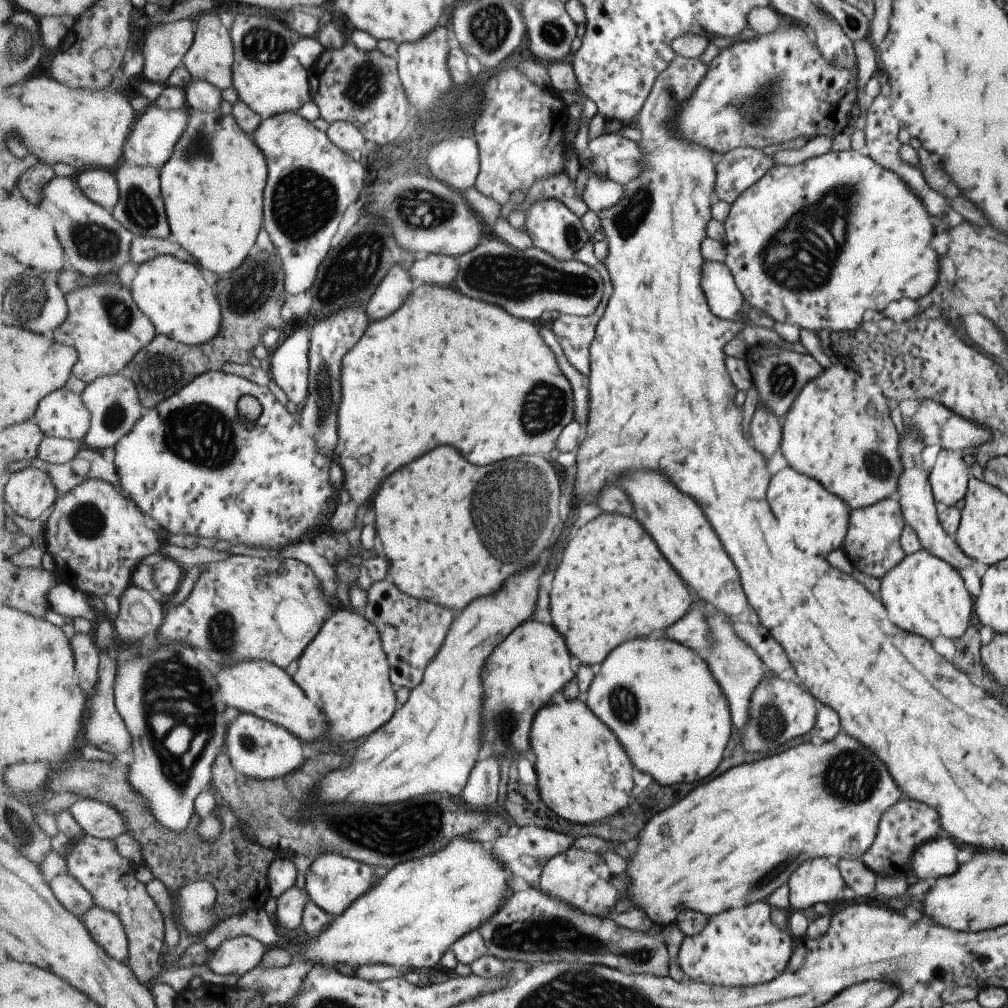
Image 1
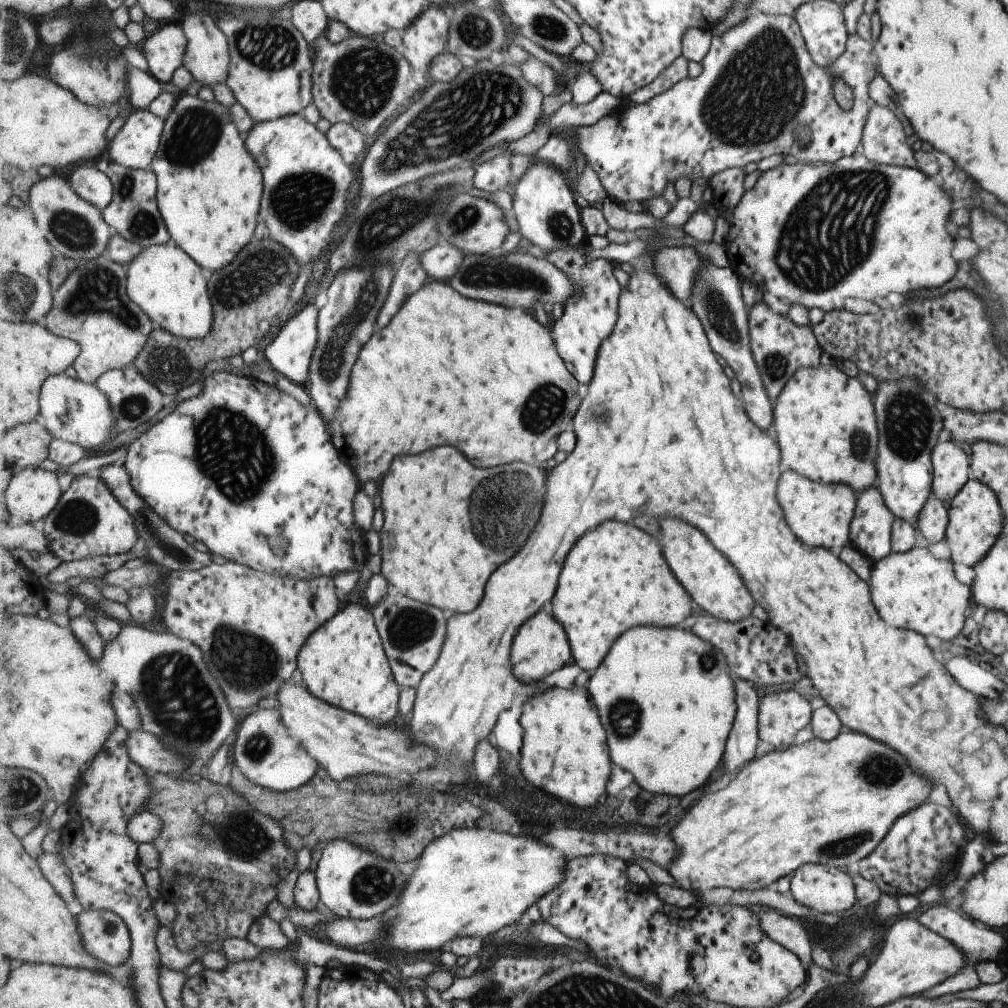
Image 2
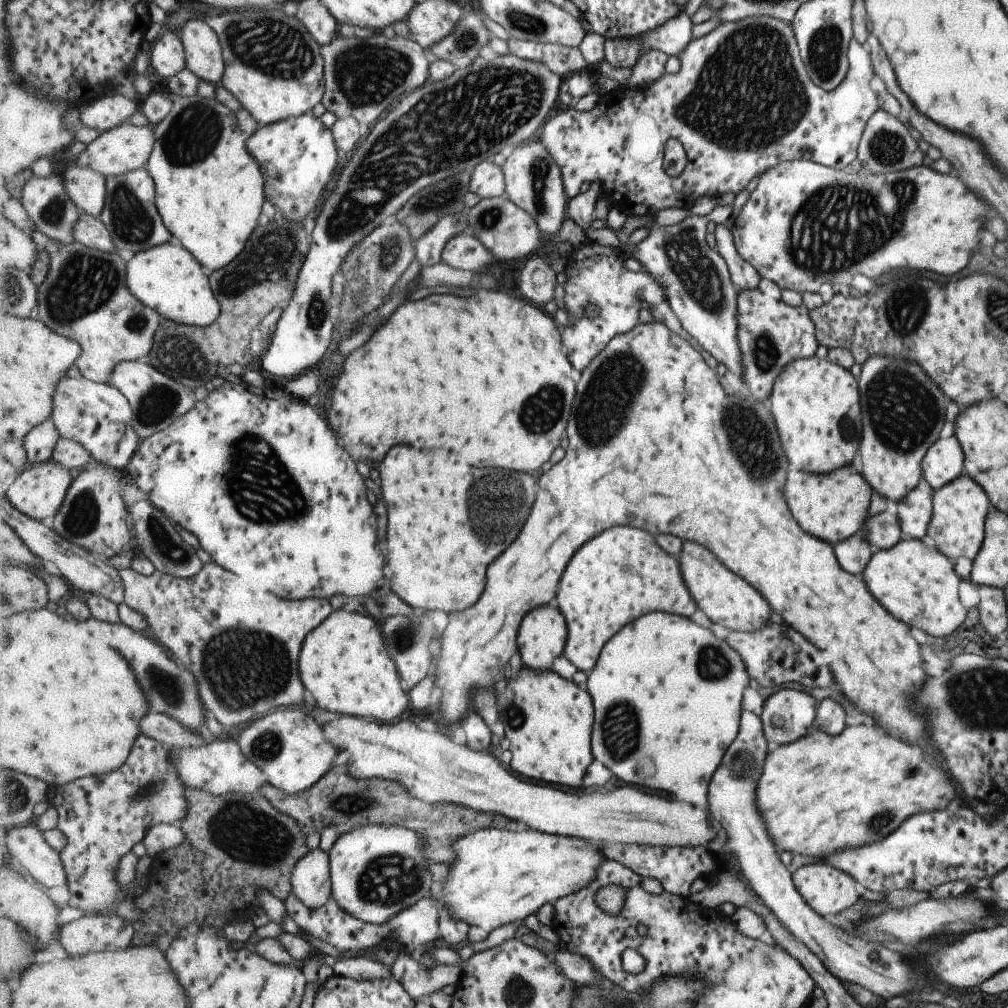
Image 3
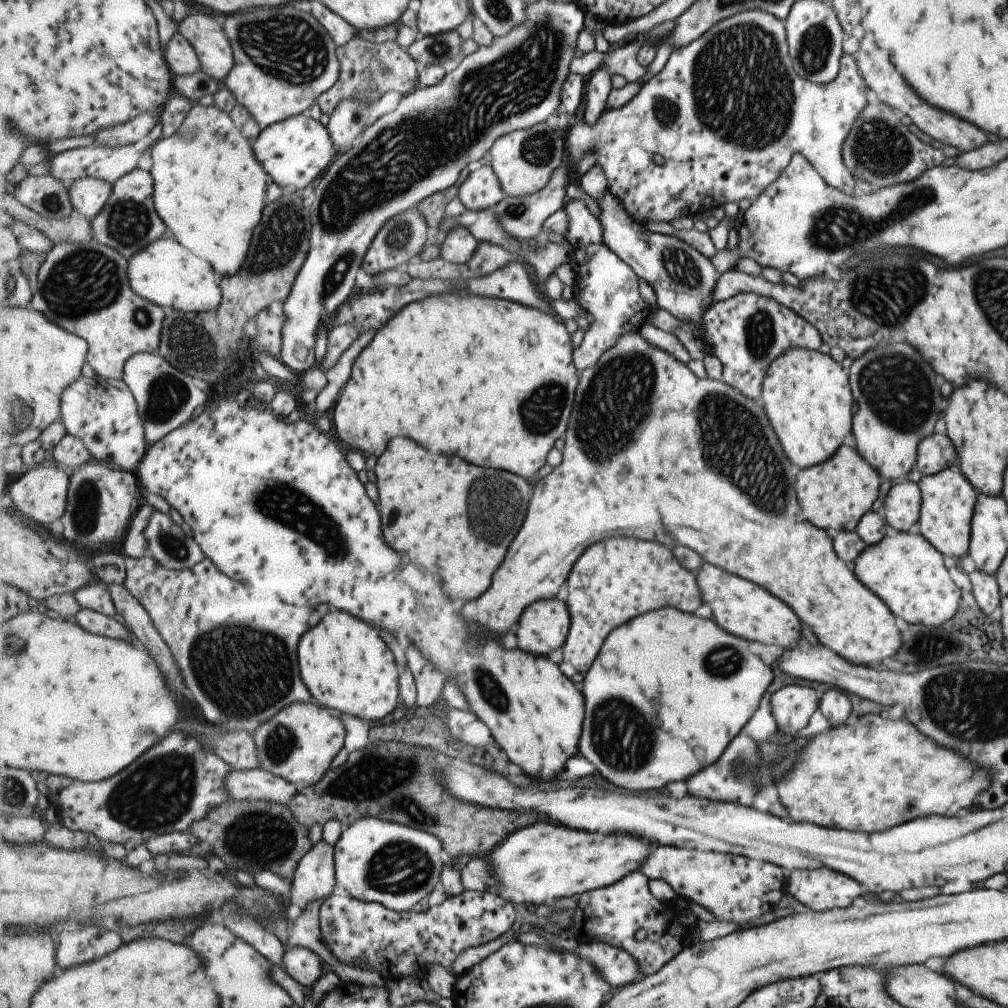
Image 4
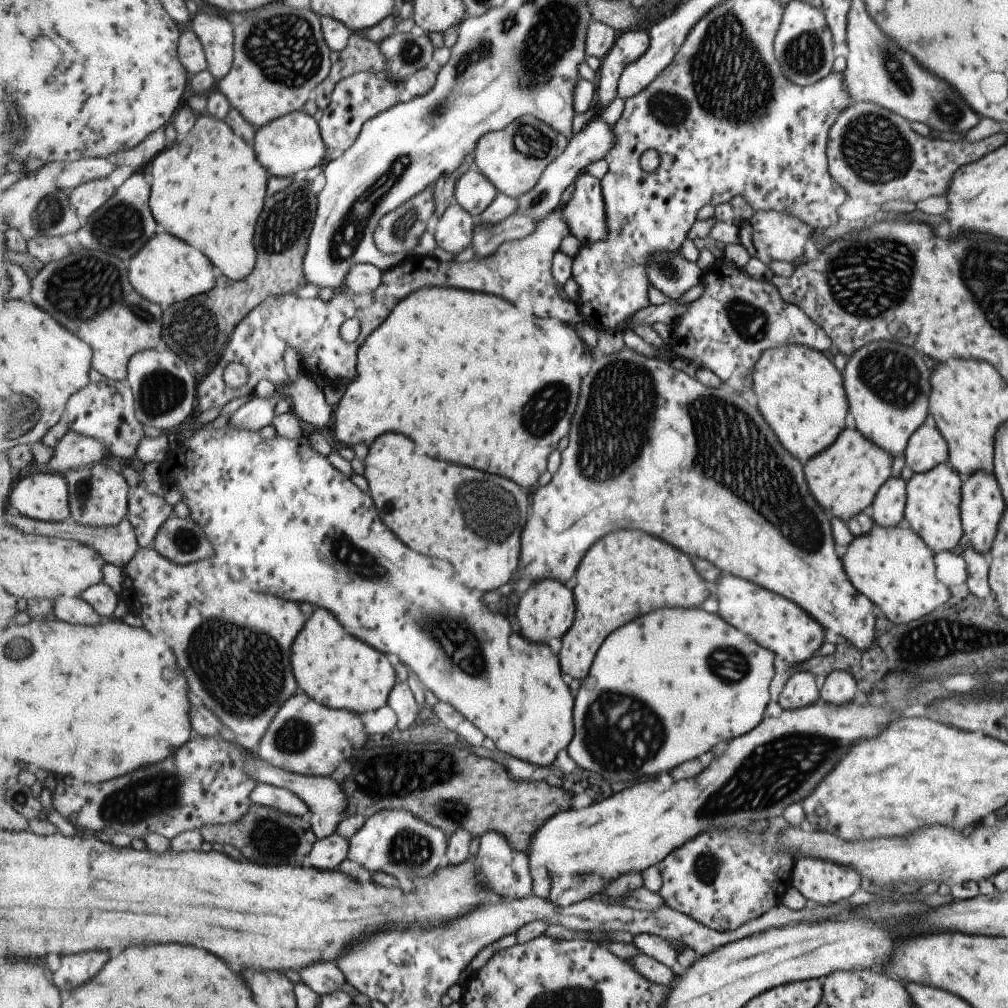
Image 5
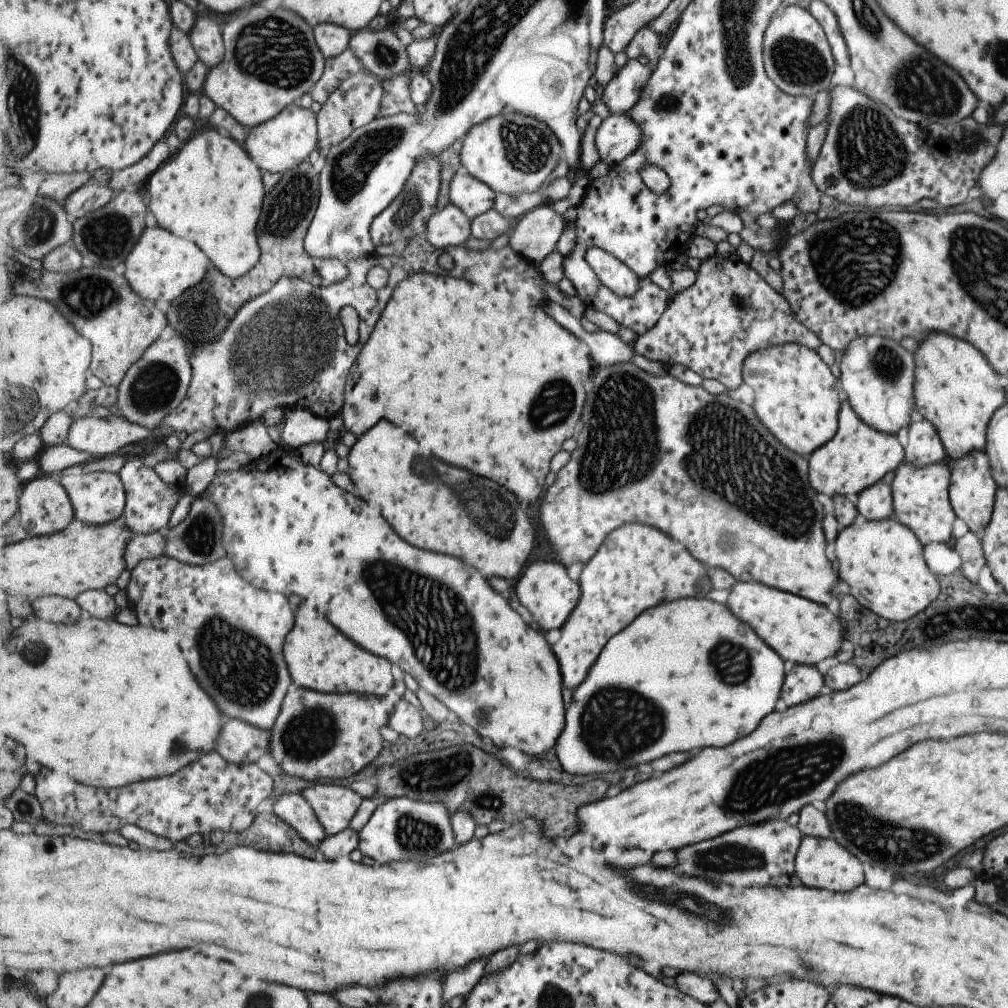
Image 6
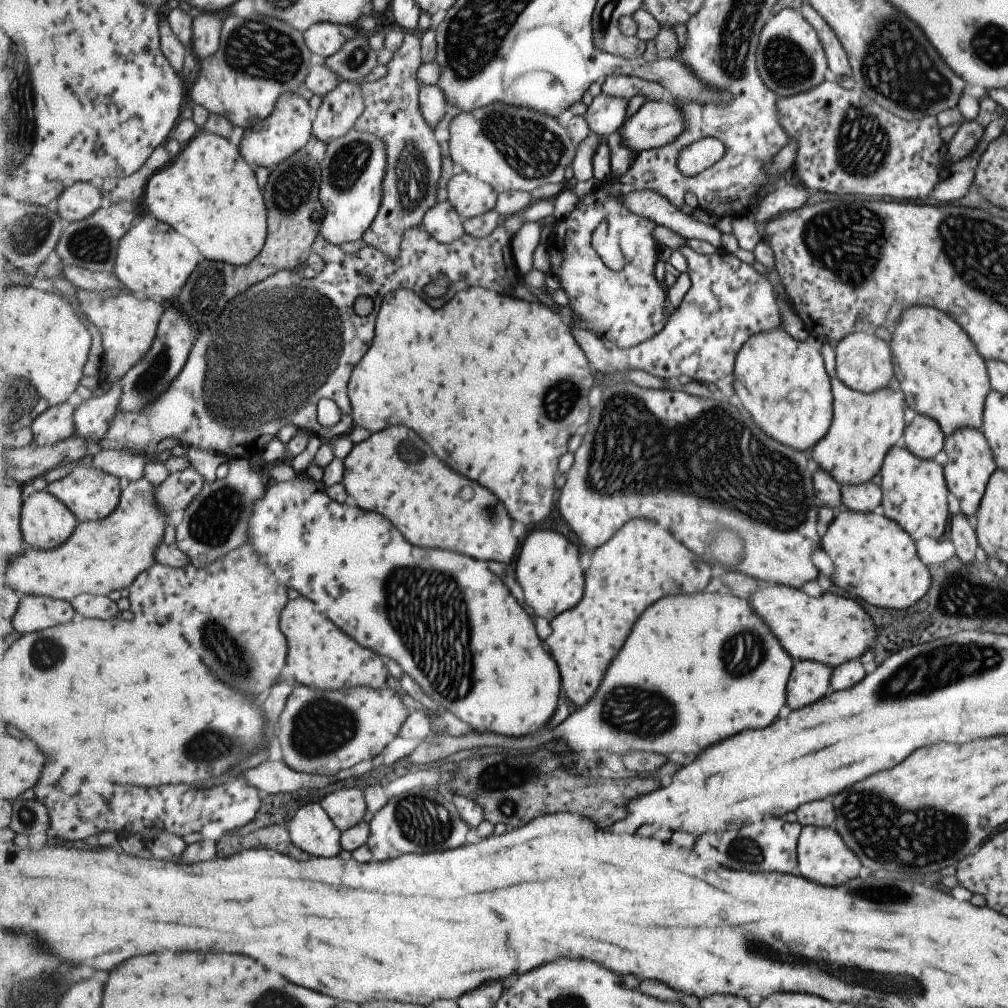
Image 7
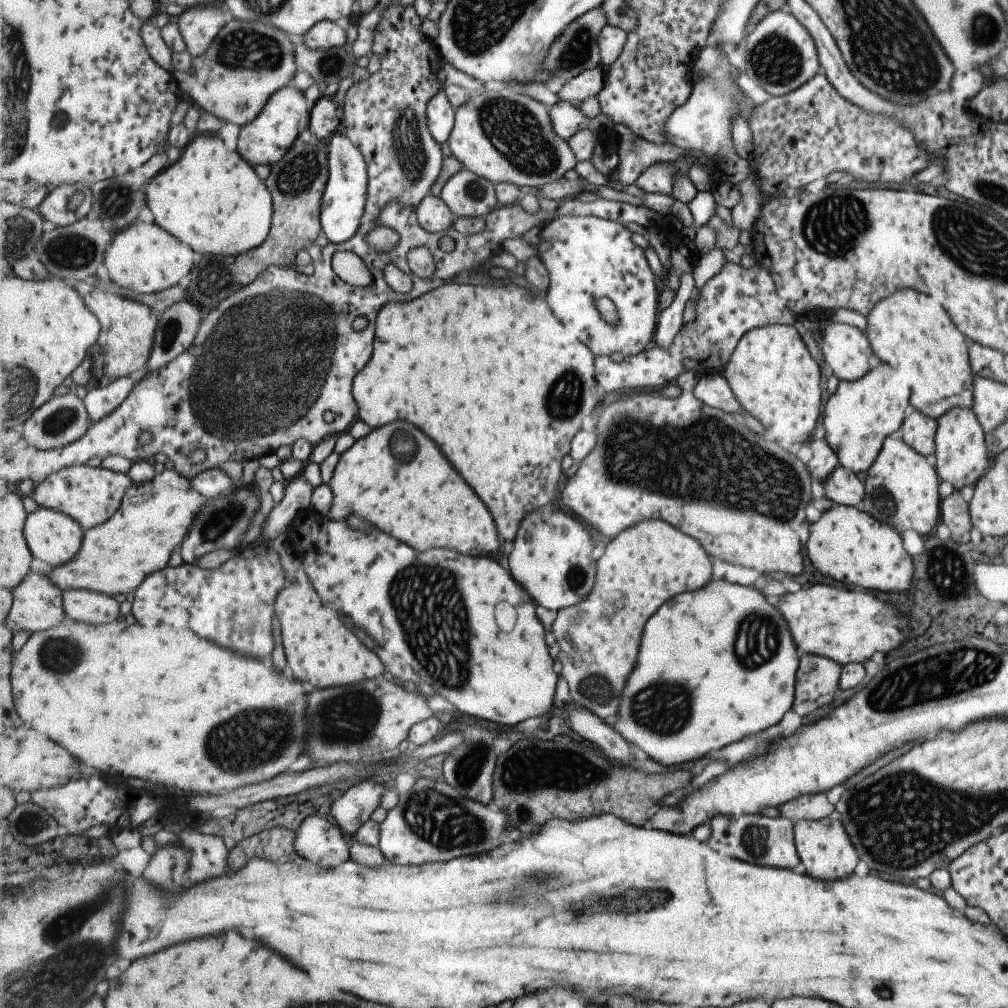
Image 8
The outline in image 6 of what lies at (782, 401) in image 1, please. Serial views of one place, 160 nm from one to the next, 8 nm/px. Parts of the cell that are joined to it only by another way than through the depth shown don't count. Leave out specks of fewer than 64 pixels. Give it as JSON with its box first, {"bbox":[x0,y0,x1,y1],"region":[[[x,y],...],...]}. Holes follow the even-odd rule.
{"bbox":[632,252,821,391],"region":[[[733,252],[726,256],[714,254],[703,259],[696,270],[696,275],[695,284],[691,288],[675,293],[670,307],[657,326],[632,343],[633,350],[637,354],[648,360],[659,360],[669,367],[682,364],[701,378],[717,379],[728,391],[735,390],[743,384],[743,363],[755,351],[785,343],[797,343],[816,351],[821,344],[815,332],[801,324],[792,314],[781,294],[775,292],[749,263],[740,260]]]}

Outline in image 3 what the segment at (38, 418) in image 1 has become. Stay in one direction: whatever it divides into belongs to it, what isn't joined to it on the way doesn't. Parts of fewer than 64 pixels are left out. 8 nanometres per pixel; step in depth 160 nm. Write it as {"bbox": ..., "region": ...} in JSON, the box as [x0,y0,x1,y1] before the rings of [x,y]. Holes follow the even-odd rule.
{"bbox":[50,377,142,471],"region":[[[84,377],[63,379],[55,388],[54,412],[50,418],[62,438],[81,444],[92,455],[94,463],[111,469],[125,471],[142,443],[134,427],[134,409],[113,384],[97,383]]]}

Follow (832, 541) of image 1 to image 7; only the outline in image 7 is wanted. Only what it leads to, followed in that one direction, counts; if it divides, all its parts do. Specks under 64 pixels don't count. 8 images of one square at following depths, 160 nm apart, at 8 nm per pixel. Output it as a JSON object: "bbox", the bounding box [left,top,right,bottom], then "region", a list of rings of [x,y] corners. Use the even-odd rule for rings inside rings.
{"bbox":[812,377,904,486],"region":[[[837,377],[830,380],[832,394],[832,417],[830,427],[823,438],[812,448],[817,467],[828,472],[839,486],[864,483],[881,468],[886,452],[901,444],[903,425],[904,394],[898,384],[875,392],[862,393],[851,390]]]}

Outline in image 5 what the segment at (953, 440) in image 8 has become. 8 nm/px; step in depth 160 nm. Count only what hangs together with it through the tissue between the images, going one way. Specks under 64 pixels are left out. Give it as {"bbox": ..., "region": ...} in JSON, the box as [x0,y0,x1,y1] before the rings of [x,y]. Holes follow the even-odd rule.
{"bbox":[959,472,1005,554],"region":[[[972,472],[963,478],[960,488],[959,518],[962,532],[969,538],[969,546],[977,552],[987,554],[988,548],[996,535],[996,528],[1005,508],[1002,494],[992,473]]]}

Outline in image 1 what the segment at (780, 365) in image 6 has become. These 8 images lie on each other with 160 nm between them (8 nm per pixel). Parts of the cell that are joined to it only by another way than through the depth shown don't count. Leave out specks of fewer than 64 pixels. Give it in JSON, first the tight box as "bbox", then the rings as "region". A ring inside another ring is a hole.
{"bbox":[781,364,901,508],"region":[[[842,364],[823,369],[815,379],[805,384],[789,412],[781,419],[781,452],[787,466],[803,472],[827,491],[836,494],[849,508],[863,508],[885,497],[896,498],[896,482],[901,472],[898,457],[898,434],[889,419],[886,400],[880,388],[870,378],[863,378]]]}

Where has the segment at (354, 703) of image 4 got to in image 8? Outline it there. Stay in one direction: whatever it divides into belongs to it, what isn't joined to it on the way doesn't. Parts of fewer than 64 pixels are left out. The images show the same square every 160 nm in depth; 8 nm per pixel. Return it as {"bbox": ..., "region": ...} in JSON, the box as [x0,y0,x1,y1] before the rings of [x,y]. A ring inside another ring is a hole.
{"bbox":[275,584,385,688],"region":[[[289,584],[278,594],[275,610],[283,624],[285,654],[289,668],[299,680],[309,680],[317,688],[347,686],[363,680],[377,679],[385,672],[381,658],[363,648],[363,642],[343,622],[339,612],[325,606],[313,584]]]}

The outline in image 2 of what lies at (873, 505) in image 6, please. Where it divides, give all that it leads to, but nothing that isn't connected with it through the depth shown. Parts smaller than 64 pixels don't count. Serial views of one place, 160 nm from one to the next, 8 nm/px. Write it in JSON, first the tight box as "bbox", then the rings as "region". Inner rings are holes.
{"bbox":[914,493,947,542],"region":[[[931,493],[925,500],[922,509],[919,509],[918,517],[914,520],[914,527],[921,534],[921,538],[939,542],[944,538],[944,530],[947,524],[946,509]]]}

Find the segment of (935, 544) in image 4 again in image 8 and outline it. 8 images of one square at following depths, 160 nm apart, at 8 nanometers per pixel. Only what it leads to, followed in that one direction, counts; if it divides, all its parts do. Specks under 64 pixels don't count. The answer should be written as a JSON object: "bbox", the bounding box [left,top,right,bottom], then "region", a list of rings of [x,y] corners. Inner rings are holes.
{"bbox":[854,434,940,537],"region":[[[898,434],[887,435],[881,443],[876,459],[865,471],[865,480],[863,480],[864,493],[862,499],[854,507],[870,514],[880,523],[890,526],[898,534],[909,530],[925,537],[933,532],[939,522],[940,500],[937,483],[939,483],[939,480],[936,476],[936,470],[927,463],[924,456],[911,450]]]}

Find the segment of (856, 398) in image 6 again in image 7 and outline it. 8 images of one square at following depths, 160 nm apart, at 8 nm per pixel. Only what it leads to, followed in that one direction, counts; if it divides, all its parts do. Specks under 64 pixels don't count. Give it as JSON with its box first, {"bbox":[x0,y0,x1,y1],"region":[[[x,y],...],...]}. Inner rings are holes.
{"bbox":[833,330,895,393],"region":[[[861,330],[849,332],[838,340],[833,349],[836,377],[851,390],[870,393],[895,384],[890,348],[886,342],[875,335]]]}

